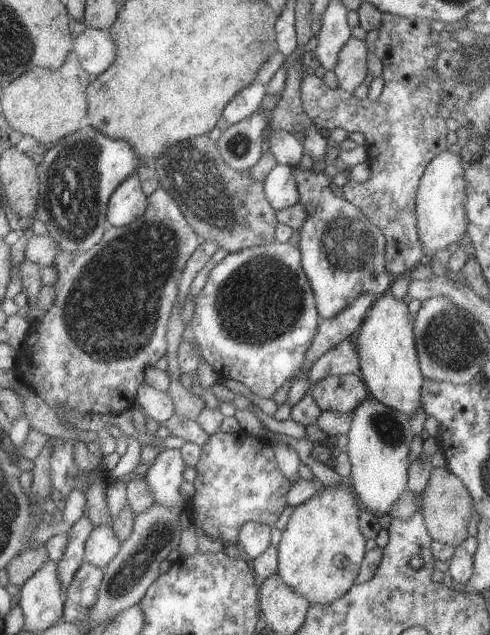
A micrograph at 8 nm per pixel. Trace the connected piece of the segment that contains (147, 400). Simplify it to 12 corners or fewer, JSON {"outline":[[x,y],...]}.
{"outline":[[140,388],[138,406],[160,424],[176,415],[170,392]]}

